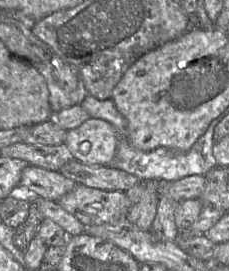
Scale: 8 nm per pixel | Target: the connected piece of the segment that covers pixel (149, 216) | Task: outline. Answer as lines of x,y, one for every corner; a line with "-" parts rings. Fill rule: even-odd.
157,180
143,181
144,192
140,200
133,204
126,215
126,219
144,231
150,231
157,213
159,201
159,183

